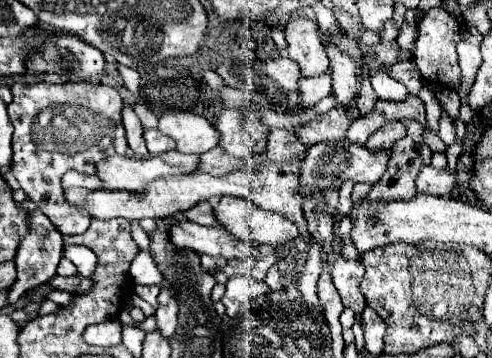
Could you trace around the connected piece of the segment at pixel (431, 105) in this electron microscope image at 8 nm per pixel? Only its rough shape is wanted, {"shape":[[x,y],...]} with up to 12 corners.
{"shape":[[422,87],[418,97],[426,105],[428,129],[438,131],[442,107],[436,93]]}

